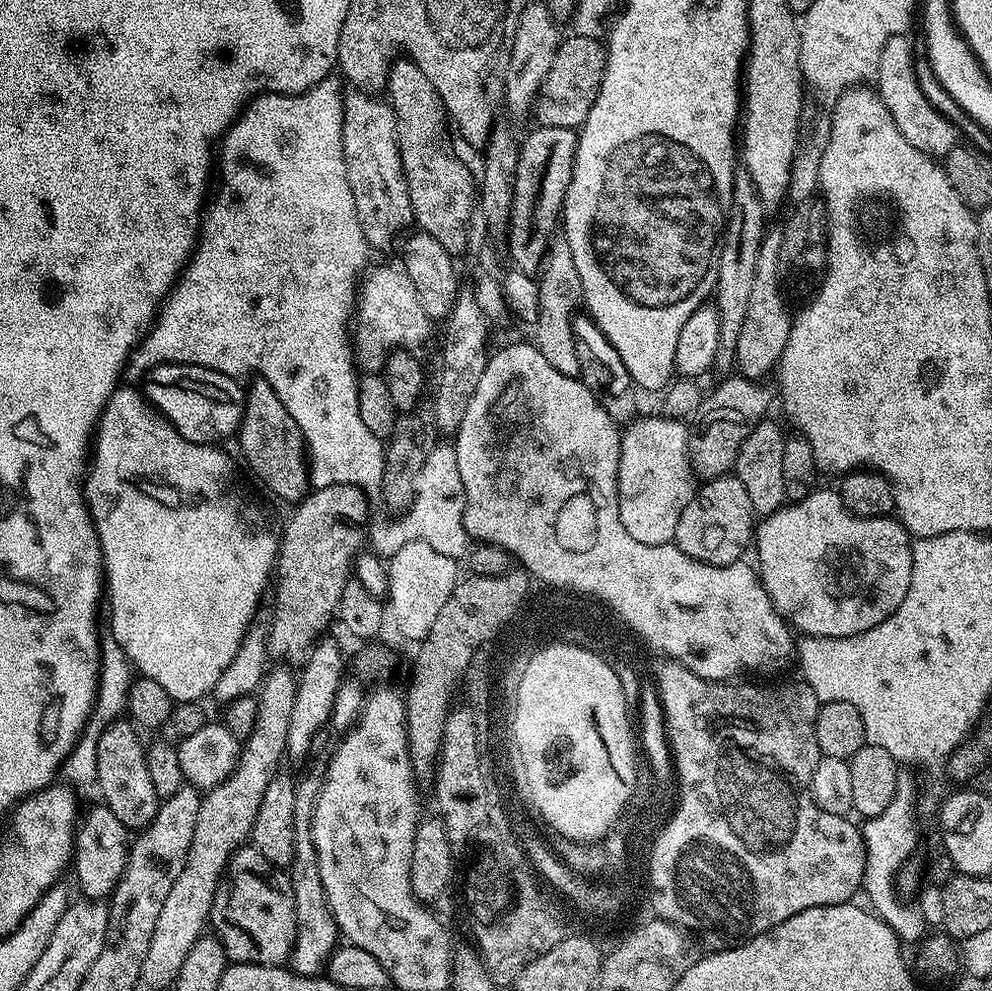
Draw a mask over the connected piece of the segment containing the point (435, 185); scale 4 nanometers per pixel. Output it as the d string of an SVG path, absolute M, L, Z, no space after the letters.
M400 58L389 67L386 96L396 115L396 137L400 161L404 167L404 177L408 183L408 193L412 203L412 219L415 227L421 232L430 234L448 252L453 254L463 253L467 246L467 226L477 203L478 184L472 172L456 156L448 153L444 145L444 120L446 124L446 109L440 100L440 95L434 90L430 78L418 70L414 61Z

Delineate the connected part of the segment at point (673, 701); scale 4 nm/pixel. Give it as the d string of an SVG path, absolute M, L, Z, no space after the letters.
M664 662L660 668L660 680L658 679L659 699L663 708L664 726L667 731L667 741L670 745L671 755L674 757L674 772L680 775L680 794L678 790L678 800L680 796L680 805L675 805L675 814L670 826L664 831L663 839L656 847L656 854L651 857L648 863L648 880L652 884L653 894L655 895L656 906L661 907L660 912L666 914L666 920L685 930L693 928L696 932L704 935L705 949L720 952L724 948L737 948L739 944L743 944L745 940L753 940L758 934L770 931L774 926L778 926L782 922L786 922L790 918L794 918L794 914L798 914L802 910L810 910L811 908L821 908L822 906L834 906L835 904L847 904L853 899L855 892L861 891L864 883L864 871L866 870L866 846L864 845L864 834L859 827L856 828L851 824L848 816L839 816L838 814L826 814L826 810L822 810L812 797L812 775L814 774L814 766L818 766L820 761L820 747L818 746L818 738L814 738L814 722L816 715L820 709L820 699L814 694L814 690L810 690L810 686L803 682L797 684L780 684L777 688L763 688L760 684L740 684L744 682L721 682L719 680L703 680L698 678L698 674L686 674L686 671L680 672L678 664L675 662Z

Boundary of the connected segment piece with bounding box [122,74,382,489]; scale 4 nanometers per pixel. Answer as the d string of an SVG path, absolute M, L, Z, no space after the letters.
M333 74L327 76L322 82L318 82L312 88L308 88L305 92L297 92L295 96L281 96L279 92L269 92L261 94L248 101L244 105L239 116L232 122L232 127L224 133L218 144L218 168L220 164L220 185L215 185L214 195L211 197L210 203L207 205L206 211L202 216L202 231L196 241L196 248L192 252L192 258L184 266L176 287L165 298L163 304L160 305L156 319L150 325L150 331L137 344L135 350L128 354L128 363L124 365L122 373L123 379L129 385L136 386L143 381L146 373L152 368L156 368L159 364L197 364L203 368L209 368L215 372L221 372L233 378L239 377L239 372L256 372L257 377L267 380L268 384L274 390L274 394L278 394L278 398L282 402L282 406L286 406L286 410L290 414L290 418L294 418L294 422L298 422L298 426L304 435L307 455L310 457L310 484L313 489L325 488L326 486L334 486L335 484L359 484L361 486L368 485L368 472L376 472L376 448L382 441L376 436L370 434L370 429L362 423L362 414L358 414L358 364L354 359L354 349L350 343L350 321L354 316L354 305L358 300L358 285L362 279L362 273L369 267L368 255L370 249L366 242L366 234L362 234L362 226L358 222L358 210L354 210L354 194L350 194L350 182L346 182L346 162L344 161L344 151L342 150L342 122L344 121L344 94L346 88L342 83L339 75Z

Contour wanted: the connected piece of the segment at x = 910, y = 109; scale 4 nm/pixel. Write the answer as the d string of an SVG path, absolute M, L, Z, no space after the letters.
M907 35L892 36L882 46L882 54L876 63L874 88L890 118L894 118L894 126L898 126L902 138L906 138L914 150L922 150L933 158L942 158L950 149L957 147L958 133L950 121L930 106L926 94L922 94L922 86L918 86L918 78L914 74L914 45L908 39Z

